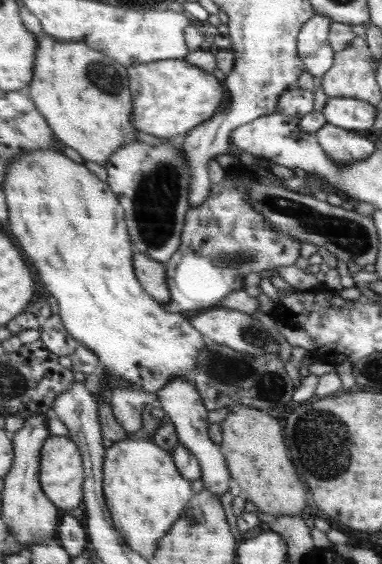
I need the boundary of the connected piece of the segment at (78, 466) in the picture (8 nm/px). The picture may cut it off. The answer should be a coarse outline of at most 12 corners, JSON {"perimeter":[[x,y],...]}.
{"perimeter":[[69,436],[45,444],[41,481],[61,510],[82,505],[86,471]]}

